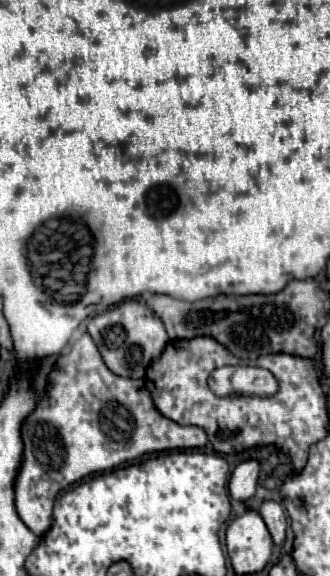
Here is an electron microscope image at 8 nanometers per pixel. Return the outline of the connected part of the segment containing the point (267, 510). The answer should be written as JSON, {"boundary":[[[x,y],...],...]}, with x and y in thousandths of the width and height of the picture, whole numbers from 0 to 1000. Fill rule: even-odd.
{"boundary":[[[797,872],[785,892],[821,924],[827,941],[852,944],[864,938],[864,920],[870,920],[870,896],[864,896],[858,878],[839,872]]]}

